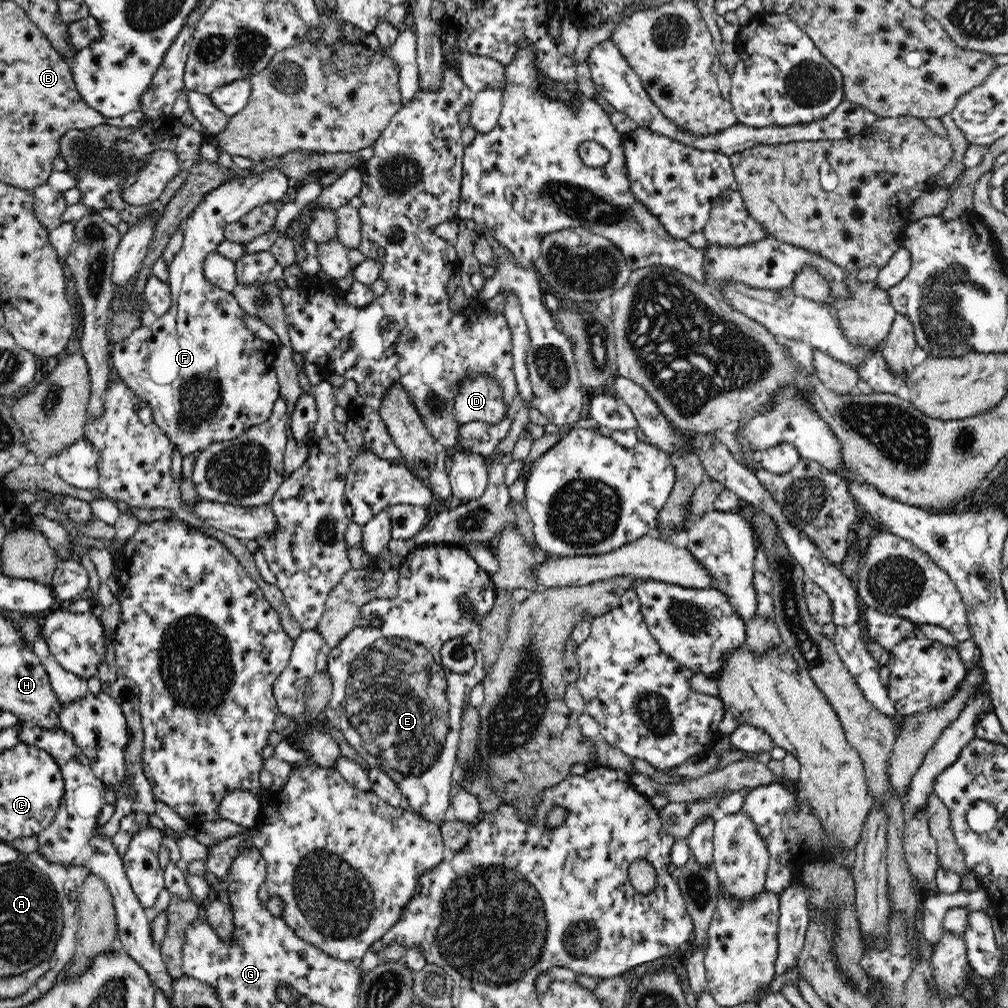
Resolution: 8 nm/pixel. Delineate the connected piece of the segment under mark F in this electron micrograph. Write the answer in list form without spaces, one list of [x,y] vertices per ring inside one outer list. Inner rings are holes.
[[[268,170],[259,175],[246,177],[238,180],[226,181],[224,184],[211,188],[202,198],[201,201],[196,204],[194,210],[189,214],[189,217],[185,219],[182,224],[183,242],[180,250],[174,254],[172,260],[168,263],[168,280],[169,288],[171,291],[171,306],[170,312],[166,312],[164,316],[160,316],[149,326],[140,326],[126,340],[114,344],[114,351],[111,352],[112,362],[116,368],[116,374],[134,394],[141,400],[142,404],[145,404],[152,411],[153,423],[162,431],[166,433],[169,442],[172,443],[173,450],[179,452],[180,456],[184,459],[186,456],[196,455],[206,448],[210,448],[212,444],[218,444],[220,442],[226,442],[226,440],[234,440],[238,436],[242,436],[248,428],[252,428],[257,424],[262,424],[268,420],[271,415],[272,407],[277,396],[280,395],[280,385],[278,382],[275,362],[277,358],[277,349],[264,339],[258,338],[257,334],[248,327],[246,319],[244,319],[244,309],[238,304],[236,297],[232,293],[224,292],[220,288],[217,288],[213,284],[210,284],[205,277],[206,260],[208,254],[217,250],[221,242],[226,240],[224,235],[224,228],[228,224],[240,220],[247,212],[250,212],[253,208],[256,208],[259,204],[267,202],[273,202],[277,204],[277,201],[284,196],[287,192],[292,192],[294,189],[294,183],[289,177],[280,174],[277,170]]]

